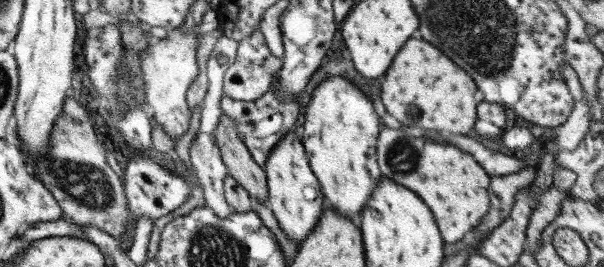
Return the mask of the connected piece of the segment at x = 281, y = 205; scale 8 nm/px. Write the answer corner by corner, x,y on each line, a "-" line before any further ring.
291,129
285,137
275,143
263,164
266,175
267,206
276,217
280,230
297,245
313,229
325,208
321,188
309,167
304,147

